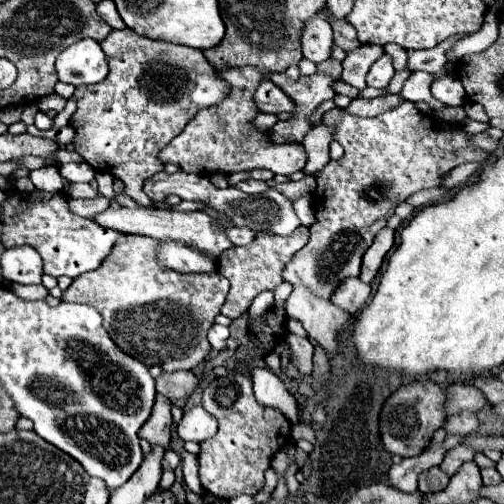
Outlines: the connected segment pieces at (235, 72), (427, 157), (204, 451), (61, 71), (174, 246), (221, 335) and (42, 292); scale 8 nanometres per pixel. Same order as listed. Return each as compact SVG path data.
M224 69L220 71L220 77L230 83L230 95L218 105L198 111L196 117L186 125L186 129L160 153L162 163L176 163L182 171L202 175L210 175L214 171L230 175L248 169L268 169L276 175L290 175L294 171L302 171L308 157L300 143L274 145L266 133L260 133L252 127L252 119L258 113L258 109L254 109L252 95L258 87L258 81L262 79L258 69Z
M404 101L396 109L380 113L378 117L354 117L342 109L332 109L324 113L324 123L336 125L334 139L344 147L344 155L338 161L330 159L322 171L314 173L316 191L312 199L316 209L316 223L310 227L310 241L284 267L282 279L292 287L308 287L316 297L328 299L344 279L360 275L364 251L370 247L374 235L386 227L386 221L390 215L394 215L398 203L416 191L438 187L442 175L462 163L484 163L488 153L470 147L472 135L462 131L460 125L456 127L438 121L432 115L422 117L422 113L410 101Z
M228 375L226 379L214 379L212 383L208 383L208 387L204 389L202 407L218 421L218 433L214 437L206 439L204 443L200 443L198 475L200 475L200 483L202 483L204 491L214 497L226 499L226 501L236 495L256 495L264 487L264 471L270 467L272 457L282 447L288 445L292 423L278 409L260 405L256 401L256 397L252 393L252 381L248 375Z
M80 39L56 57L56 71L62 83L90 85L108 75L108 63L98 41Z
M160 243L158 247L158 261L174 271L182 273L208 273L216 269L216 261L210 261L210 257L198 253L196 249L190 249L182 243Z
M212 325L212 329L208 331L208 341L216 351L224 351L226 349L226 339L230 337L228 327L222 325Z
M22 285L22 291L12 291L12 293L24 301L36 301L36 299L44 299L48 295L44 285Z

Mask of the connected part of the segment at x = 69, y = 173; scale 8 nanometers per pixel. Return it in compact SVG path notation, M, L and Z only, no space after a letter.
M66 163L60 167L60 175L70 183L88 183L94 179L94 173L88 163Z

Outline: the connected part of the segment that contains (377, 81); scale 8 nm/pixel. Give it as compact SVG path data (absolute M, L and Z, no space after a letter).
M382 55L380 59L374 61L374 65L370 67L368 75L366 75L366 83L368 87L376 87L376 89L384 89L390 79L394 77L394 67L392 67L392 57L390 55Z

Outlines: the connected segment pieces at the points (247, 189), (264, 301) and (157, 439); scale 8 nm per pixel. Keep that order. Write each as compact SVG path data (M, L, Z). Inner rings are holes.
M248 179L248 181L242 181L242 183L234 185L234 187L236 187L236 189L240 189L240 191L244 191L244 193L248 193L248 195L258 195L258 193L266 191L268 183L264 183L264 181L254 181L254 179Z
M267 291L260 293L252 302L248 310L248 325L251 321L256 320L264 312L273 308L274 305L274 292Z
M158 395L152 415L142 425L138 435L140 435L140 439L146 439L150 445L160 445L164 449L170 449L170 425L172 425L170 401L166 397Z

